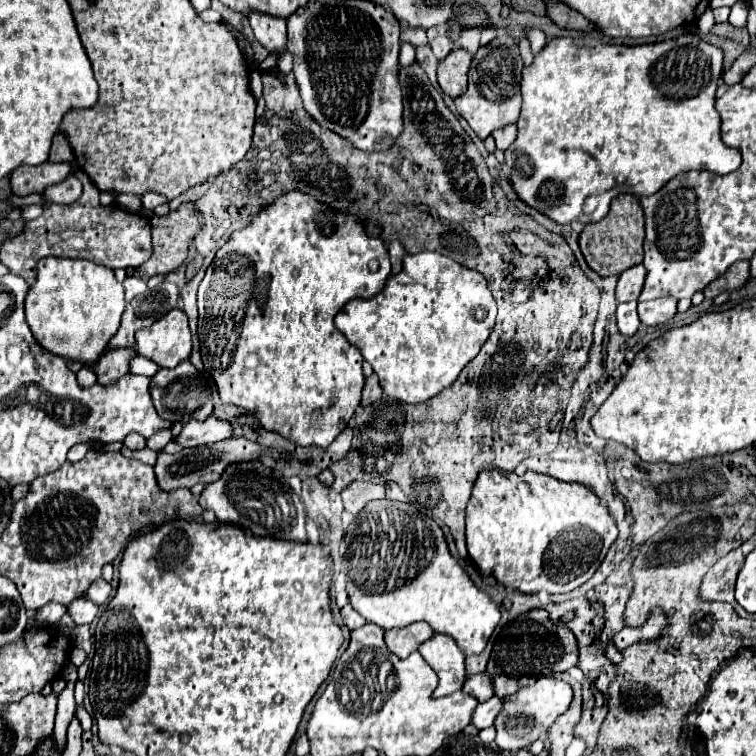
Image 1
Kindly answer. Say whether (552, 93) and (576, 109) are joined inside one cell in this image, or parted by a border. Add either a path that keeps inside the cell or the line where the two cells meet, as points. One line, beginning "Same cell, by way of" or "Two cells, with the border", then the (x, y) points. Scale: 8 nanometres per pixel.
Same cell, by way of (563, 101), (567, 106)

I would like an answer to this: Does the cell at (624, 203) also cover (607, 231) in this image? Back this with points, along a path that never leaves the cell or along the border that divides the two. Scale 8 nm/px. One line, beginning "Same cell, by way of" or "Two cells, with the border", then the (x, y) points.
Same cell, by way of (615, 213)

